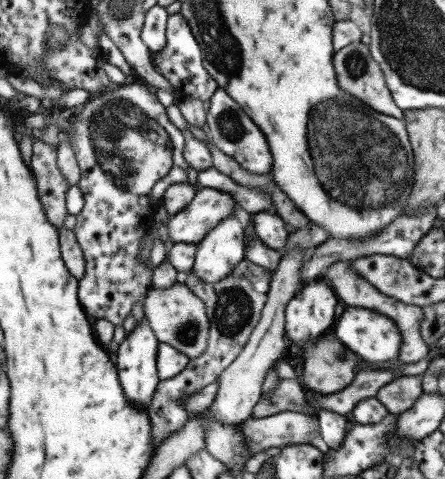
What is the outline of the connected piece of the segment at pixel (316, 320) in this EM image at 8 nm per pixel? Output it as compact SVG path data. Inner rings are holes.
M317 279L302 284L284 308L285 338L296 346L310 344L322 332L331 330L336 318L336 304L338 298L326 281Z

